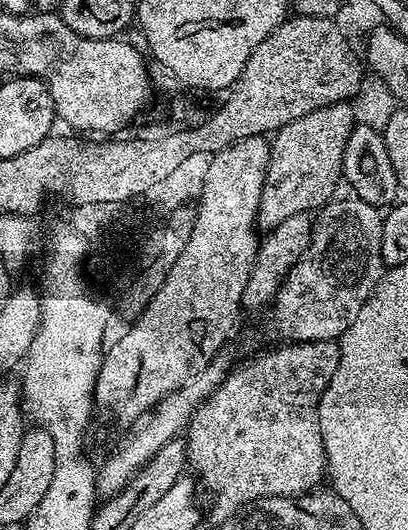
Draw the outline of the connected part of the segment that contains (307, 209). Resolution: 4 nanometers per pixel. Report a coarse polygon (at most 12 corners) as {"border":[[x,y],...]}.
{"border":[[348,101],[271,138],[256,228],[333,200],[355,111]]}

